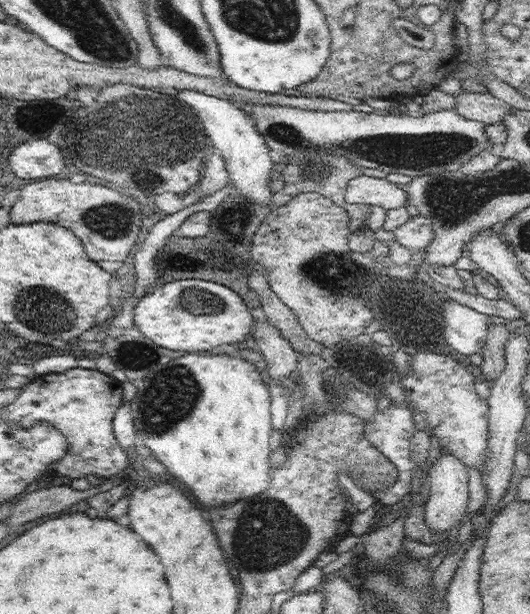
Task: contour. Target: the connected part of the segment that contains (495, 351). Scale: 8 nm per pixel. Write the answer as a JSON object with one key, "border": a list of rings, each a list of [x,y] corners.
{"border":[[[490,323],[489,337],[486,341],[486,346],[482,356],[484,358],[483,365],[480,366],[485,380],[482,381],[485,385],[490,386],[501,375],[505,369],[507,356],[505,356],[504,345],[510,338],[512,327],[505,325],[496,326]]]}

